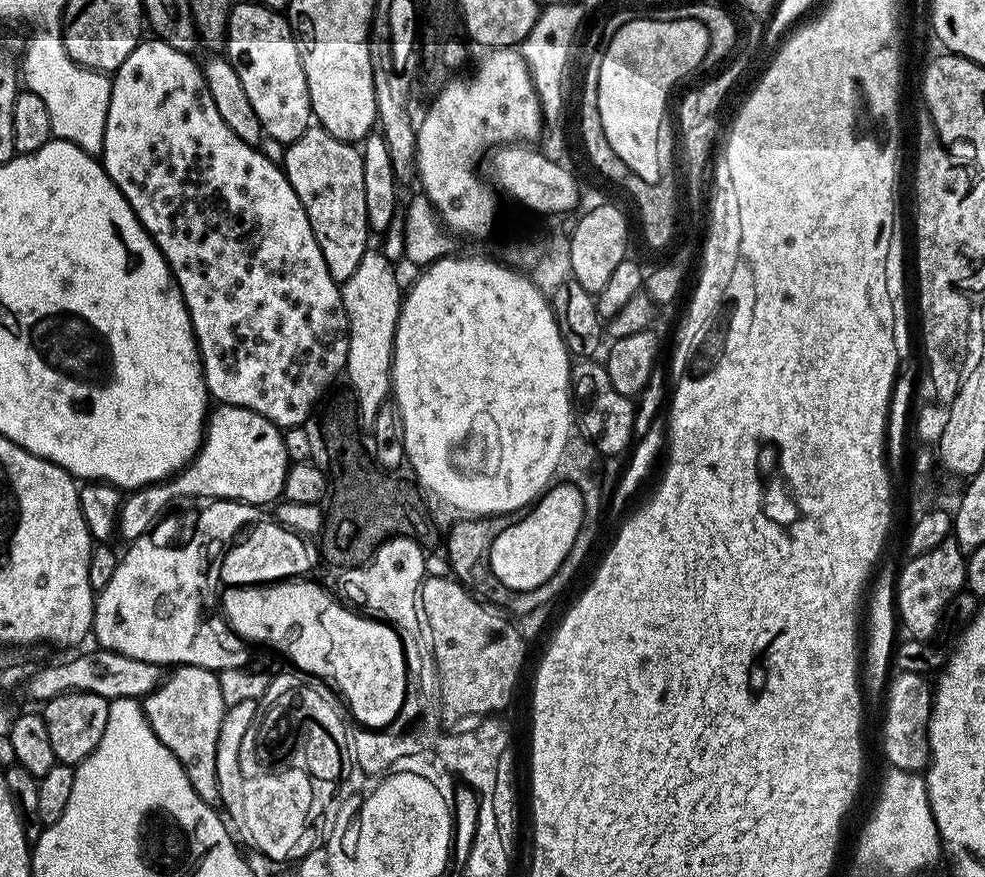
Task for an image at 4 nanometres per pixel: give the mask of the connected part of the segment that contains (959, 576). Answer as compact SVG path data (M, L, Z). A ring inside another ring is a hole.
M949 538L927 550L921 556L913 556L904 569L899 570L895 581L895 611L899 623L914 640L931 641L944 620L946 606L964 588L966 553L958 546L955 538Z

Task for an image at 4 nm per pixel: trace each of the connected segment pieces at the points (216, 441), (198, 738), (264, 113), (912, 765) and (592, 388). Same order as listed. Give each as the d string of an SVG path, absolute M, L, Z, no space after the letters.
M220 404L217 409L206 421L200 449L184 469L170 480L147 484L145 488L129 491L123 497L118 521L119 539L131 542L146 535L169 511L168 503L175 496L238 500L259 506L267 506L268 503L271 505L283 497L290 463L283 431L254 410L246 410L233 404Z
M186 664L173 667L169 672L172 673L169 676L167 673L156 689L144 697L144 716L154 734L158 734L158 742L162 742L162 746L178 758L182 770L186 770L186 778L190 778L190 786L194 786L198 798L211 808L219 809L222 803L217 771L218 736L226 709L219 675L210 669Z
M254 2L233 3L228 14L228 34L222 48L242 80L242 87L258 116L263 135L285 146L300 138L313 123L314 117L302 58L287 15Z
M897 671L895 675L887 681L886 685L886 703L883 705L884 729L880 732L880 744L884 747L884 756L889 760L892 768L920 774L930 763L928 723L932 713L934 688L925 677L918 674Z
M580 358L571 365L570 368L570 380L578 391L584 395L584 413L579 413L578 424L582 429L583 435L588 437L593 446L595 446L600 454L605 457L616 456L619 452L627 453L630 445L634 440L634 433L636 432L636 410L637 405L634 403L633 397L623 396L618 394L618 390L614 390L614 386L610 382L610 374L608 373L607 367L603 363L599 364L599 359L596 358Z

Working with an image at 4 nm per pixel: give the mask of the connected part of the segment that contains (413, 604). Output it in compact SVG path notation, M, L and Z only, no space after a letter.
M389 536L365 564L343 569L337 575L340 577L336 580L336 588L334 587L335 595L345 605L355 606L361 613L379 618L401 633L412 632L422 624L422 616L418 611L418 597L420 583L426 579L425 555L425 549L413 537Z

